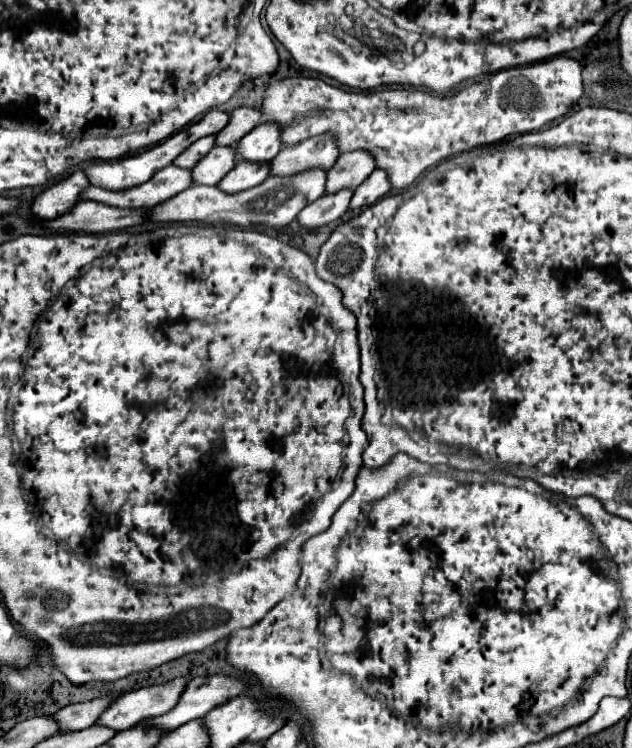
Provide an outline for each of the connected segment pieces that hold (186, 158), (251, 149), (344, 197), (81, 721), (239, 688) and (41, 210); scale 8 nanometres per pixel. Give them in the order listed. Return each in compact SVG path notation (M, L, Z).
M203 136L201 140L193 142L185 152L181 152L181 156L177 156L177 160L173 164L177 164L179 168L191 170L213 146L215 146L215 136Z
M275 124L255 126L235 146L237 158L247 162L271 162L279 150L281 150L281 140Z
M341 190L333 196L321 196L297 216L297 222L305 230L315 230L325 224L331 224L347 212L351 196L353 196L353 190Z
M97 698L91 702L83 702L83 704L69 704L61 710L57 710L55 714L51 714L51 718L57 722L57 726L61 728L59 732L77 732L77 730L85 730L91 724L95 724L97 716L107 708L107 704L111 704L113 698Z
M207 676L193 678L179 696L175 708L167 714L141 720L139 726L159 728L159 730L175 730L189 720L203 718L215 706L227 702L229 698L239 696L245 690L245 682L231 676Z
M81 170L69 174L61 182L45 188L41 194L33 198L31 214L41 220L53 220L65 214L79 202L79 194L89 186L85 174Z

